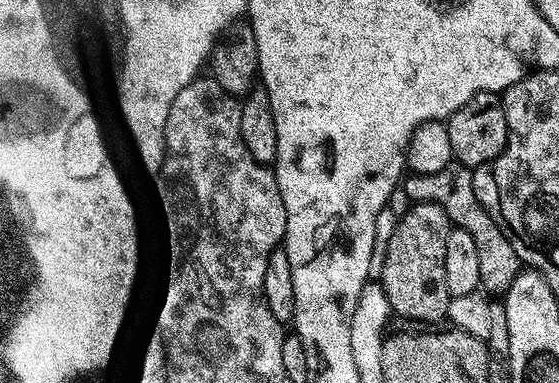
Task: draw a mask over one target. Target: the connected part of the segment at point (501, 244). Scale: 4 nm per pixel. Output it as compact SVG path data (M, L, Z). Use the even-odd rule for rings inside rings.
M452 161L440 172L428 175L408 174L402 180L401 189L416 203L439 203L441 209L445 209L445 213L451 218L452 224L465 229L465 233L473 237L473 242L477 245L477 257L481 257L479 286L492 296L502 297L506 295L509 285L513 285L515 279L511 276L511 269L513 261L519 261L519 258L513 245L509 245L509 237L501 233L497 221L493 221L493 217L483 208L481 201L477 201L471 172L472 168L464 167L458 161Z

